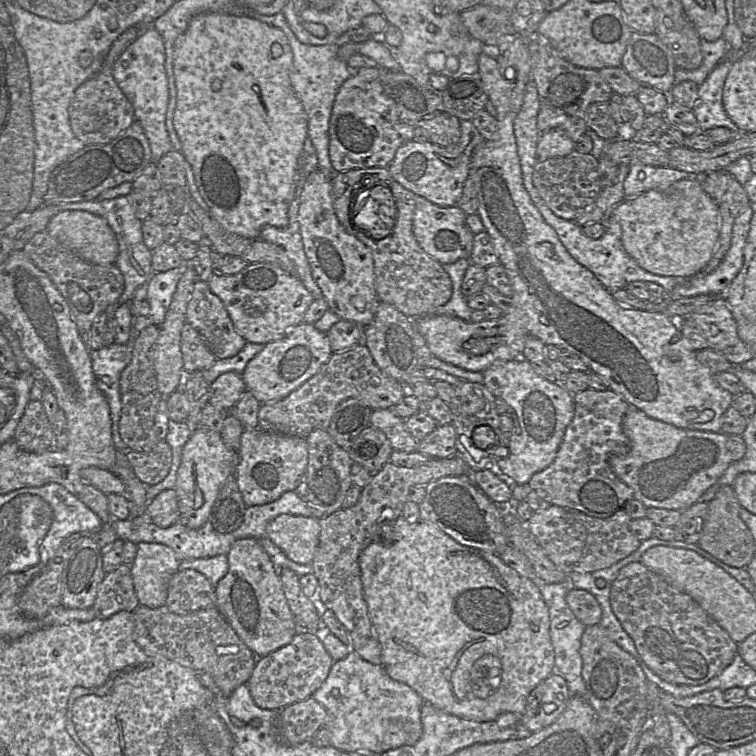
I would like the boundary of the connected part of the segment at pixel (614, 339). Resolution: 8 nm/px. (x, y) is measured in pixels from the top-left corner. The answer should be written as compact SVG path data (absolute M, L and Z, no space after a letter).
M482 52L478 58L478 65L478 75L483 82L485 90L489 96L489 101L496 107L498 131L495 138L491 138L491 140L484 140L474 149L471 157L468 177L472 179L473 185L475 186L478 195L479 208L477 214L482 220L485 231L492 239L495 253L498 256L500 263L505 267L513 287L513 294L511 296L511 312L503 314L499 319L496 320L484 320L482 322L476 323L467 322L450 315L425 315L420 318L412 318L414 319L416 330L424 337L430 351L438 359L459 368L474 372L483 372L495 362L509 361L521 358L527 337L537 337L546 345L551 344L558 346L562 349L562 351L568 351L580 357L589 366L589 372L598 374L600 377L607 381L610 390L621 394L630 405L633 405L636 408L642 410L649 417L672 424L679 428L714 433L721 432L721 416L731 405L733 405L735 397L727 390L721 388L718 385L716 377L712 374L711 370L697 359L694 351L691 348L691 345L689 344L688 339L684 337L683 333L680 331L680 325L676 322L676 319L673 318L673 316L668 316L664 313L638 310L634 309L634 307L623 305L613 297L613 295L602 285L602 283L590 270L579 264L569 254L565 246L560 241L556 231L545 222L544 218L534 205L523 185L521 165L518 157L516 139L513 129L513 122L516 114L513 112L513 105L510 99L510 84L503 78L499 69L499 63L495 56L486 52Z

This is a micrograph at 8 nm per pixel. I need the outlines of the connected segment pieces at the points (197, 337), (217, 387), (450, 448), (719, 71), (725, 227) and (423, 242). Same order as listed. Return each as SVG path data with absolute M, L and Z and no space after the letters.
M186 322L181 331L180 347L185 372L207 370L217 360L199 332Z
M226 372L210 384L209 402L218 409L231 411L246 390L242 374Z
M453 424L437 426L420 441L418 452L432 458L447 458L457 455L456 429Z
M720 61L708 78L698 87L699 98L692 110L699 130L702 132L716 127L726 127L735 133L741 133L723 105L724 85L732 65L731 61Z
M728 174L727 190L721 197L719 210L722 216L721 232L713 249L712 257L701 274L713 272L730 248L733 226L739 214L751 205L744 186Z
M416 197L413 218L413 234L420 247L440 264L454 263L461 258L470 258L474 234L466 223L466 213L458 206L441 207L424 197Z

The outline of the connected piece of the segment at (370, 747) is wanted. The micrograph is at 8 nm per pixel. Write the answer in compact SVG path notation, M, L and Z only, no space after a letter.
M329 631L321 634L321 640L334 662L326 680L311 697L326 710L323 726L329 731L330 745L351 755L378 755L415 744L423 731L421 708L425 700L407 684L393 680L382 665L364 660Z

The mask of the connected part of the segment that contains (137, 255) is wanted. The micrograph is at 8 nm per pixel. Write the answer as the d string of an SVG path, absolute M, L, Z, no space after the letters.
M119 196L116 198L105 200L91 200L83 202L65 203L60 206L60 211L64 210L82 210L104 218L118 241L119 253L115 261L115 265L124 276L124 290L119 299L109 305L106 309L107 320L113 318L115 311L124 303L131 300L137 287L144 283L148 283L154 273L152 269L152 251L147 248L142 235L142 221L136 216L134 208L127 196Z

